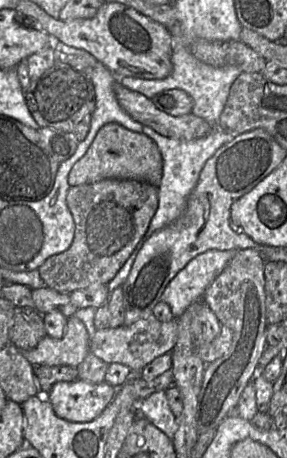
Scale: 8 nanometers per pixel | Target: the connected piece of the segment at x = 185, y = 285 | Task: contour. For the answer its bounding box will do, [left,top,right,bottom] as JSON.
[161,250,237,316]

